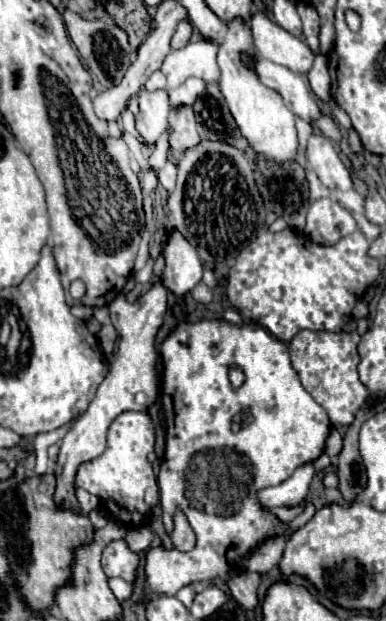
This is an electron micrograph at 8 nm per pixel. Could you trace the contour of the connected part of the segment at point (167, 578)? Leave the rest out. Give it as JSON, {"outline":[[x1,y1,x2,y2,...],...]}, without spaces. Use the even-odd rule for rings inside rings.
{"outline":[[222,318,200,320,194,324,182,322,160,344,160,354,164,364,160,400,168,432,166,454,158,474,164,526,170,534,174,530,174,514,178,510,184,512,192,530,196,532,196,548,190,552,180,552,176,548,166,550,164,546,150,548,146,552,144,564,144,600,154,594,174,596,190,582,228,582,234,566,240,564,242,558,248,556,248,552,254,550,258,542,262,542,264,538,286,534,288,524,268,512,260,504,260,500,256,500,256,492,284,482,302,464,314,466,314,460,324,450,324,442,330,430,328,414,302,388,298,374,290,366,288,346,264,332,264,328,258,324,232,326],[230,364,238,364,246,374,246,380,238,390,232,390,228,380],[198,480,204,486,202,492,196,486]]}

